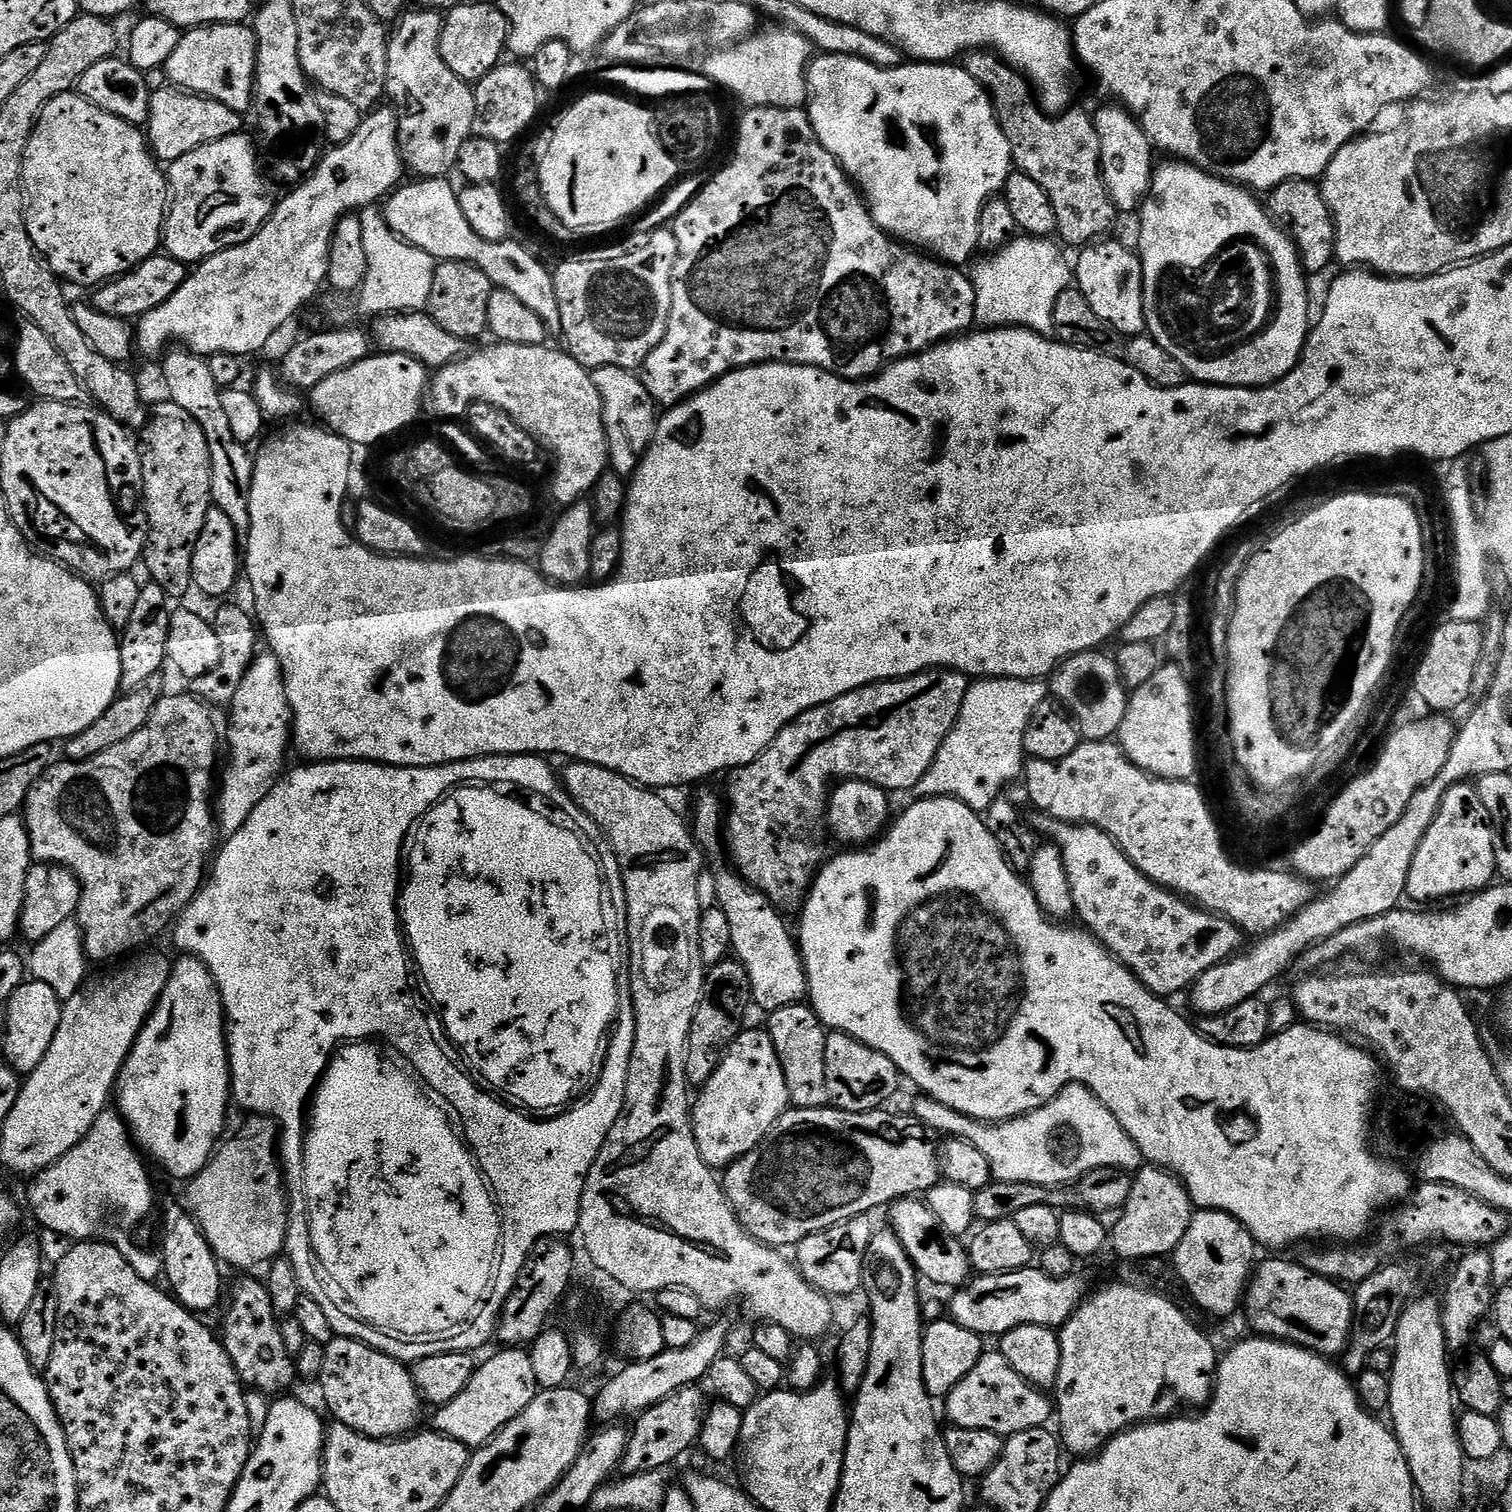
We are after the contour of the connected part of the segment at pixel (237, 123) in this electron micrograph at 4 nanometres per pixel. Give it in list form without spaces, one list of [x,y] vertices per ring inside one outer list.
[[[169,86],[159,88],[157,92],[152,93],[146,135],[152,155],[157,161],[171,162],[190,154],[190,150],[198,146],[237,135],[243,129],[240,127],[243,126],[244,119],[241,113],[230,110],[230,106],[222,102]]]

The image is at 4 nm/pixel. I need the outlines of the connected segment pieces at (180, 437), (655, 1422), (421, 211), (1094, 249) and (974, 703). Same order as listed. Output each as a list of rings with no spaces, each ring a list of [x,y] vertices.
[[[163,402],[151,409],[138,436],[140,469],[142,470],[144,509],[148,515],[148,544],[144,547],[143,567],[148,567],[151,583],[162,586],[170,598],[181,598],[190,589],[194,550],[198,538],[202,538],[202,526],[206,526],[206,514],[214,506],[212,502],[212,467],[208,453],[208,439],[202,434],[202,426],[182,406]]]
[[[703,1387],[683,1388],[635,1417],[633,1424],[636,1425],[631,1425],[628,1445],[620,1459],[619,1471],[625,1476],[659,1472],[667,1469],[667,1464],[674,1463],[679,1456],[686,1455],[691,1448],[695,1449],[706,1417],[704,1396],[706,1397],[706,1392]]]
[[[416,178],[413,181],[413,184],[405,183],[397,187],[383,205],[384,221],[392,233],[402,237],[407,244],[418,246],[418,250],[426,250],[426,254],[430,254],[437,262],[457,260],[478,266],[478,270],[490,278],[493,286],[514,294],[514,298],[519,298],[525,306],[530,306],[530,310],[542,318],[549,333],[559,333],[560,311],[556,281],[553,273],[544,269],[543,262],[534,253],[527,252],[522,245],[515,244],[515,239],[490,242],[486,238],[478,238],[478,234],[474,234],[474,226],[470,226],[470,222],[466,222],[466,214],[462,214],[460,197],[457,189],[452,189],[451,179]]]
[[[1101,238],[1087,246],[1079,249],[1080,257],[1074,260],[1074,284],[1082,294],[1086,294],[1086,302],[1090,302],[1090,307],[1102,322],[1106,322],[1112,327],[1113,333],[1124,335],[1124,338],[1145,335],[1148,323],[1144,313],[1144,271],[1139,255],[1132,252],[1124,244],[1119,244],[1113,238]]]
[[[973,679],[950,734],[942,742],[930,770],[910,790],[911,795],[916,800],[949,796],[970,806],[970,810],[987,813],[988,807],[1007,789],[1004,787],[1011,780],[1021,779],[1026,763],[1026,726],[1034,710],[1049,696],[1049,685],[1043,679]]]

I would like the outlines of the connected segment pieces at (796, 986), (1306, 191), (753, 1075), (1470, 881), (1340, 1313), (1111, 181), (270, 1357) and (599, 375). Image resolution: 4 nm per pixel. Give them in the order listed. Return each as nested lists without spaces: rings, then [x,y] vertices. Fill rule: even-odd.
[[[735,871],[724,872],[716,880],[716,900],[715,903],[730,918],[730,938],[732,939],[732,952],[735,959],[744,965],[746,974],[750,978],[752,987],[752,1004],[760,1007],[764,1014],[774,1010],[782,1010],[782,1006],[801,1003],[808,995],[808,979],[804,973],[804,960],[800,957],[800,949],[797,941],[788,933],[788,928],[784,925],[781,913],[775,904],[756,891],[751,884],[747,884],[744,877]]]
[[[1287,180],[1282,182],[1279,186],[1273,188],[1271,192],[1267,193],[1266,207],[1269,216],[1291,236],[1305,273],[1320,272],[1328,263],[1333,263],[1336,255],[1336,224],[1332,220],[1332,212],[1326,206],[1324,193],[1319,183],[1310,180]]]
[[[756,1028],[741,1031],[728,1053],[722,1058],[718,1070],[714,1070],[711,1078],[699,1089],[700,1097],[695,1097],[691,1109],[692,1129],[698,1142],[698,1150],[702,1158],[713,1170],[727,1169],[729,1164],[741,1160],[750,1150],[754,1150],[768,1137],[768,1133],[778,1123],[780,1117],[788,1111],[790,1101],[786,1090],[786,1078],[782,1074],[782,1062],[778,1062],[778,1050],[774,1050],[774,1042],[767,1030],[760,1032]]]
[[[1471,783],[1456,784],[1445,794],[1438,814],[1422,838],[1422,846],[1410,862],[1406,896],[1412,900],[1444,900],[1447,896],[1464,898],[1489,887],[1496,876],[1494,842],[1496,833],[1478,790]]]
[[[1292,1260],[1259,1261],[1242,1303],[1249,1329],[1270,1340],[1283,1340],[1285,1344],[1319,1352],[1325,1358],[1339,1357],[1352,1338],[1353,1293],[1345,1285],[1322,1278],[1304,1264]]]
[[[1104,102],[1094,112],[1100,147],[1100,172],[1104,175],[1104,185],[1114,202],[1117,213],[1135,213],[1152,188],[1154,149],[1148,135],[1136,123],[1135,116],[1119,102]]]
[[[240,1280],[230,1292],[231,1288],[226,1296],[228,1313],[224,1316],[222,1343],[232,1364],[245,1385],[255,1386],[265,1394],[287,1393],[284,1391],[297,1379],[296,1365],[282,1343],[280,1320],[272,1308],[267,1287],[261,1281],[259,1284],[256,1280]]]
[[[606,366],[592,372],[594,386],[602,398],[604,433],[608,439],[608,462],[617,476],[631,477],[640,464],[640,458],[648,451],[652,435],[656,432],[658,405],[646,394],[646,386],[633,369]]]

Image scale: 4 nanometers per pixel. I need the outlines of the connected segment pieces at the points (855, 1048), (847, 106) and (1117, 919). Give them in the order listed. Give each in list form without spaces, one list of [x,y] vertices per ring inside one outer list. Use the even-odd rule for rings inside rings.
[[[828,1032],[826,1038],[826,1090],[831,1107],[844,1112],[874,1112],[885,1107],[884,1104],[900,1088],[902,1074],[878,1050],[858,1042],[845,1032]]]
[[[820,54],[809,63],[806,77],[808,80],[806,111],[814,134],[820,145],[838,161],[848,179],[862,193],[868,212],[876,225],[889,236],[913,249],[923,250],[943,263],[953,266],[964,266],[964,263],[967,265],[978,252],[978,218],[982,206],[993,196],[1003,193],[1008,175],[1014,170],[1010,142],[1006,142],[1006,134],[996,120],[996,107],[992,105],[988,89],[983,88],[974,78],[970,78],[970,74],[963,66],[957,66],[952,62],[943,64],[901,62],[896,68],[879,68],[870,66],[870,62],[862,62],[860,58]]]
[[[1043,814],[1035,818],[1035,831],[1040,834],[1045,832],[1048,835],[1045,837],[1057,844],[1063,854],[1079,923],[1103,944],[1106,951],[1121,960],[1154,995],[1173,998],[1183,988],[1184,991],[1191,989],[1192,983],[1206,974],[1206,970],[1218,966],[1239,949],[1236,947],[1240,944],[1242,933],[1236,925],[1215,912],[1204,911],[1146,878],[1146,874],[1132,865],[1130,858],[1126,858],[1123,850],[1101,828],[1092,824],[1065,824],[1063,820],[1053,820],[1051,816]]]

